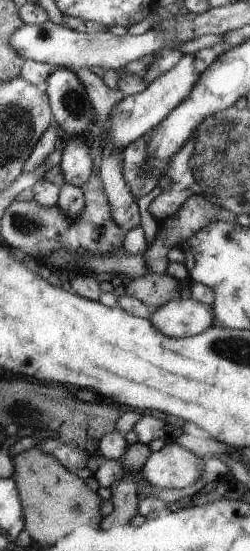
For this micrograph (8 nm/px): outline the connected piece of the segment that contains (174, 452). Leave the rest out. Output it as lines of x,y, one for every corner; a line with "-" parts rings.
177,442
167,443
161,450
149,454
141,478
159,489
183,489
200,479
204,465
204,457

